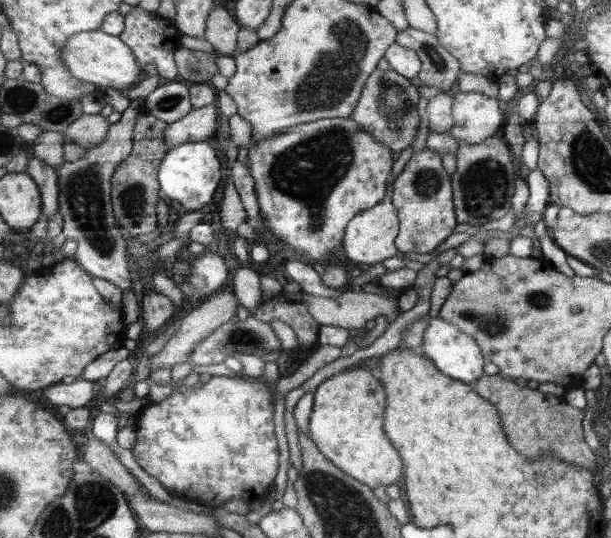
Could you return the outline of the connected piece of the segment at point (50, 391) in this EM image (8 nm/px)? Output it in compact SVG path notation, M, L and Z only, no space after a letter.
M77 379L70 385L65 385L62 381L49 385L43 390L43 398L49 404L59 406L69 406L69 408L83 408L92 400L92 383L84 379Z

